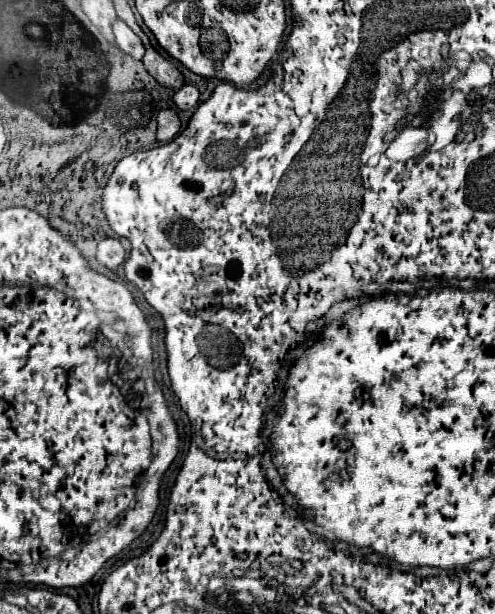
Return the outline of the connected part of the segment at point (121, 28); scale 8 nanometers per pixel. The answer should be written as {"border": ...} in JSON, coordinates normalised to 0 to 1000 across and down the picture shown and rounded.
{"border":[[[234,31],[230,41],[226,41],[226,47],[230,47],[234,73],[238,73],[251,86],[267,90],[271,96],[287,96],[287,93],[291,93],[291,73],[287,73],[283,60],[279,60],[246,31]]]}

